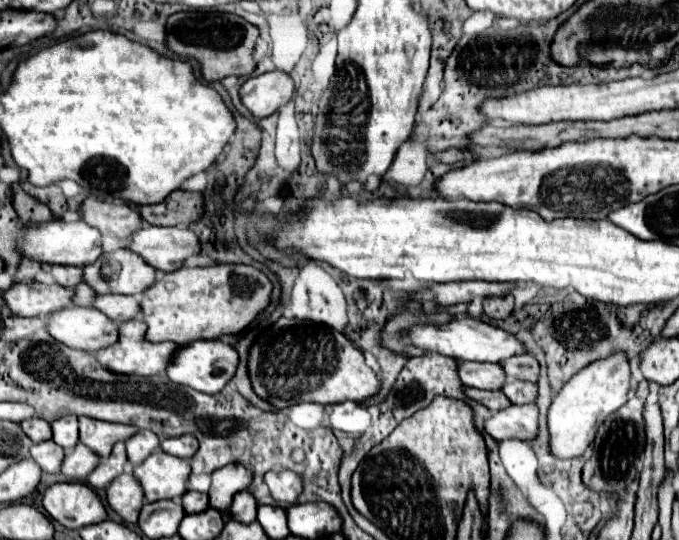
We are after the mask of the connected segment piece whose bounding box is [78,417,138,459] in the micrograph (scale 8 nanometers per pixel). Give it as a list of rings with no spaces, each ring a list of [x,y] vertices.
[[[78,417],[78,423],[80,423],[80,443],[90,447],[102,459],[110,455],[114,443],[126,441],[138,431],[134,425],[96,421],[92,417]]]

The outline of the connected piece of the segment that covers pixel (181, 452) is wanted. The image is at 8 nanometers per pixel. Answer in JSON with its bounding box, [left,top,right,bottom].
[160,435,198,459]

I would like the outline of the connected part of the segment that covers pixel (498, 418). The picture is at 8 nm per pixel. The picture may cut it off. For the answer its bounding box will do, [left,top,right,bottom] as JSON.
[484,403,538,439]

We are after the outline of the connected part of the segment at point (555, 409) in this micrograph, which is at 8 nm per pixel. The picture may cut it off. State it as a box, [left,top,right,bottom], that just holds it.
[548,353,630,459]

